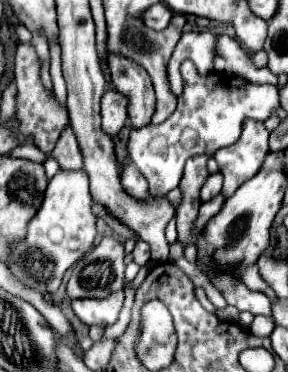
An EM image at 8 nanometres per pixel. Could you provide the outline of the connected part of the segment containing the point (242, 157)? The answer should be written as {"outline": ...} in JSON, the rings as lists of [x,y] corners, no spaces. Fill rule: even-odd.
{"outline":[[[246,120],[240,140],[214,154],[220,174],[224,176],[221,193],[225,198],[232,196],[240,184],[260,170],[268,154],[268,136],[270,132],[262,122]]]}

